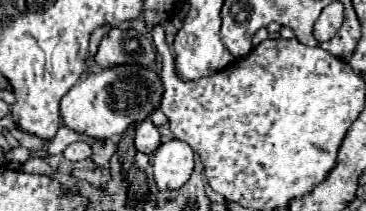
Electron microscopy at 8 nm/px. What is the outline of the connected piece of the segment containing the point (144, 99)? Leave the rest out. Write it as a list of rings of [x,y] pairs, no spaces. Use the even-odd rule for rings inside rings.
[[[117,65],[103,71],[95,71],[81,79],[61,99],[63,123],[93,139],[119,139],[131,123],[141,123],[159,107],[163,93],[161,79],[155,69],[139,65]]]

